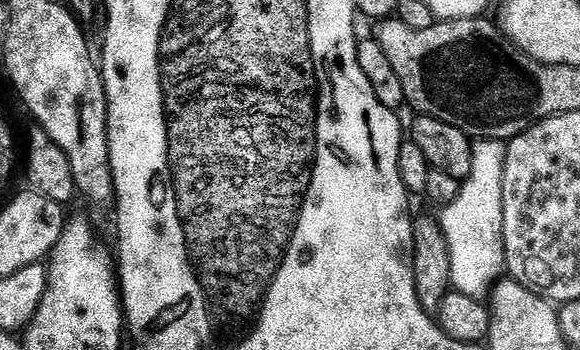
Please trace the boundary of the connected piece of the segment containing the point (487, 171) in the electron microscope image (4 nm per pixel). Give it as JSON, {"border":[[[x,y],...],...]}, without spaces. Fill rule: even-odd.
{"border":[[[477,140],[472,147],[472,162],[470,175],[464,178],[458,199],[454,203],[443,206],[439,210],[438,220],[446,235],[446,243],[450,247],[450,275],[452,289],[462,295],[479,297],[489,296],[490,290],[497,281],[501,280],[506,269],[504,259],[504,236],[502,235],[502,175],[506,163],[507,144],[502,141]]]}

